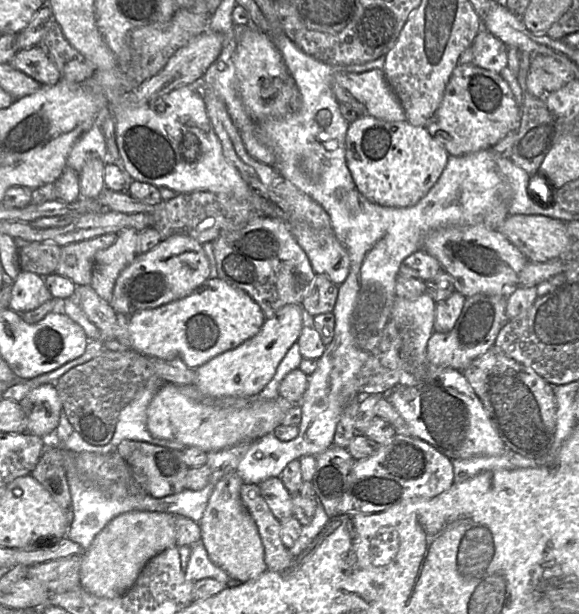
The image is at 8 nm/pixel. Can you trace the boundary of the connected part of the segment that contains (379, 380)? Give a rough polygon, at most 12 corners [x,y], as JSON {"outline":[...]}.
{"outline":[[396,296],[358,399],[450,460],[509,449],[462,371],[427,358],[436,304]]}

